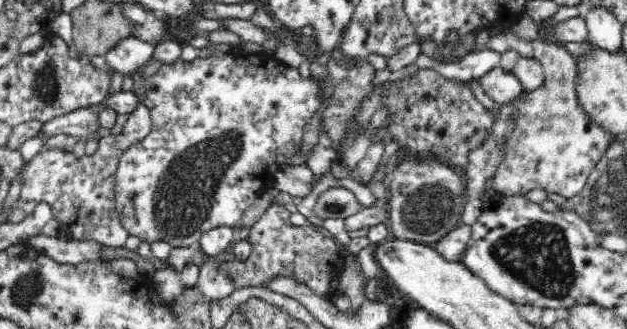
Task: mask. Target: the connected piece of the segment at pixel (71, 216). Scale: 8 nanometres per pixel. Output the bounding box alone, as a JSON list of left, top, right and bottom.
[21,41,182,247]

